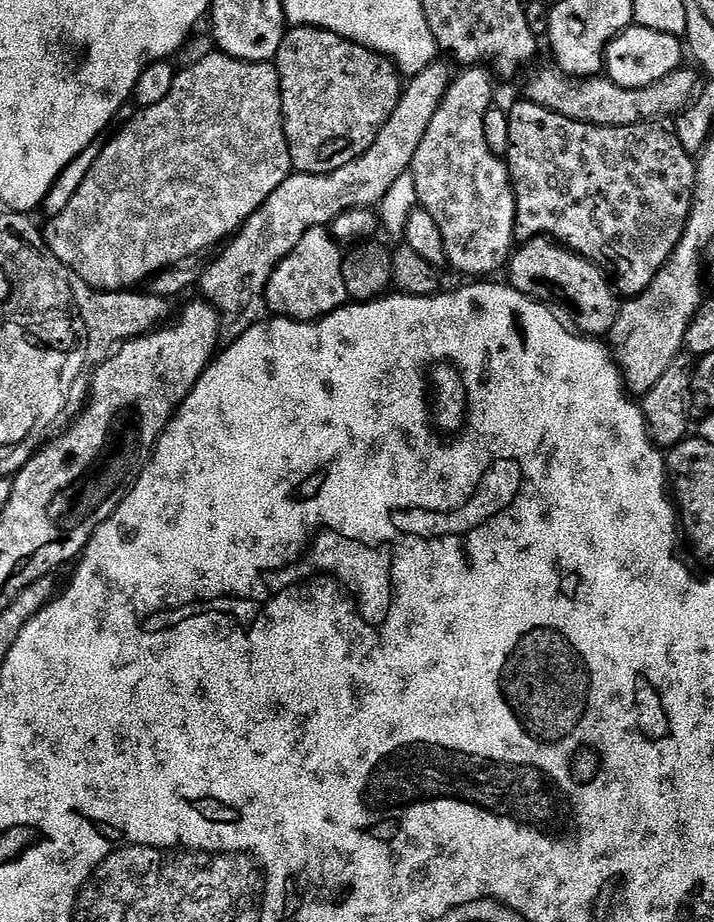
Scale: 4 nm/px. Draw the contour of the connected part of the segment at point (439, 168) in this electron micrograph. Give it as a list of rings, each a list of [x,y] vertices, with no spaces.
[[[468,66],[463,69],[464,72],[453,79],[452,84],[446,90],[446,94],[442,98],[442,102],[438,106],[438,114],[434,114],[434,118],[430,118],[430,126],[426,126],[426,134],[422,134],[422,142],[418,142],[418,150],[414,150],[414,158],[412,159],[412,167],[410,175],[412,182],[416,187],[416,199],[419,207],[426,210],[426,214],[430,214],[430,218],[434,218],[434,226],[438,226],[438,234],[442,236],[444,243],[444,258],[450,265],[453,264],[460,272],[472,276],[468,278],[488,278],[491,272],[496,272],[507,265],[514,251],[514,235],[516,225],[516,199],[513,196],[512,179],[508,176],[507,163],[501,157],[496,156],[486,146],[486,134],[484,133],[484,119],[488,113],[488,109],[493,107],[492,100],[492,79],[493,73],[484,66]]]

